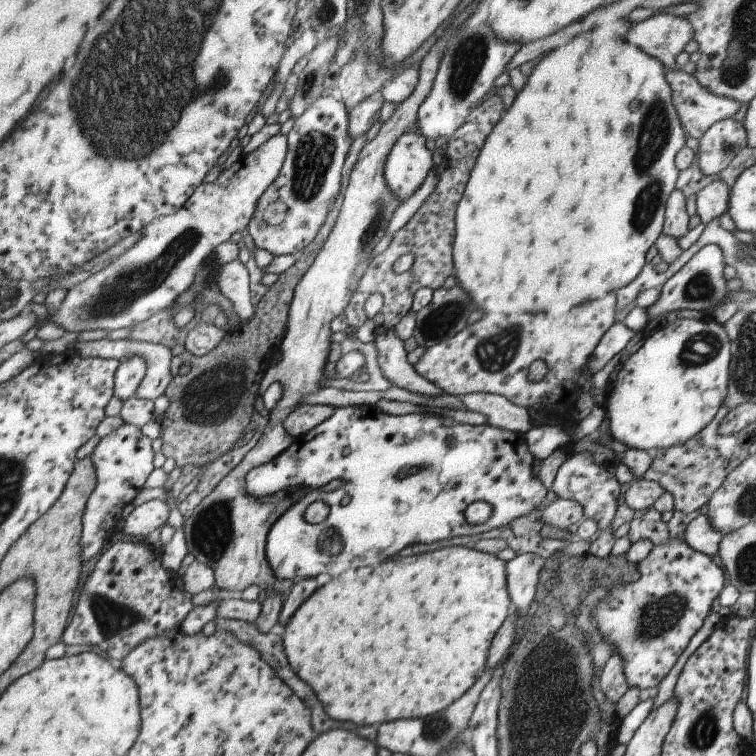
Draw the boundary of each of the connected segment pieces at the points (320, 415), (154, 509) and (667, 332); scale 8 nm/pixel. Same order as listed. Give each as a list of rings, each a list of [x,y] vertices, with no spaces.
[[[300,405],[284,420],[283,428],[296,439],[327,420],[334,410],[327,405]]]
[[[150,500],[141,506],[135,507],[124,522],[123,532],[134,537],[148,537],[152,532],[162,529],[168,524],[170,508],[162,500]]]
[[[705,317],[699,320],[698,318],[678,318],[678,320],[672,320],[672,322],[666,319],[657,330],[645,335],[644,344],[628,360],[624,360],[624,363],[620,366],[618,376],[609,383],[609,392],[604,405],[606,406],[608,420],[610,421],[611,438],[613,440],[617,439],[618,442],[626,445],[628,449],[651,453],[656,450],[670,449],[671,447],[685,444],[692,438],[695,438],[705,427],[708,427],[713,422],[720,406],[722,406],[723,401],[726,399],[731,361],[730,340],[728,339],[726,330],[713,318]]]

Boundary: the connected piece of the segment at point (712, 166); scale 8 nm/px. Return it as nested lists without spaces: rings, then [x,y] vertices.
[[[731,117],[712,124],[699,141],[695,160],[700,172],[704,176],[716,176],[727,169],[735,156],[747,146],[747,135],[742,122]]]

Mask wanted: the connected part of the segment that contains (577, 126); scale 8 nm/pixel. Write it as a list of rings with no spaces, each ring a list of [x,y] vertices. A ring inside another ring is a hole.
[[[628,17],[604,22],[576,38],[566,42],[566,46],[548,52],[528,77],[526,86],[518,92],[514,103],[505,110],[500,121],[485,141],[476,165],[469,175],[462,199],[455,213],[455,238],[452,248],[453,274],[464,293],[470,294],[476,310],[482,310],[488,319],[490,312],[498,312],[498,317],[508,314],[544,313],[554,302],[560,284],[572,292],[572,302],[579,306],[584,301],[602,299],[605,294],[617,293],[630,285],[646,264],[646,254],[658,236],[663,234],[665,205],[675,190],[679,176],[675,166],[676,154],[686,146],[685,131],[681,128],[673,101],[671,89],[665,80],[665,68],[656,58],[645,54],[640,48],[625,40],[625,33],[633,24]]]

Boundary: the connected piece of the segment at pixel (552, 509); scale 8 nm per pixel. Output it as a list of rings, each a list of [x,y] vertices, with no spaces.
[[[571,499],[554,500],[539,514],[540,523],[560,529],[568,529],[584,519],[582,506]]]

